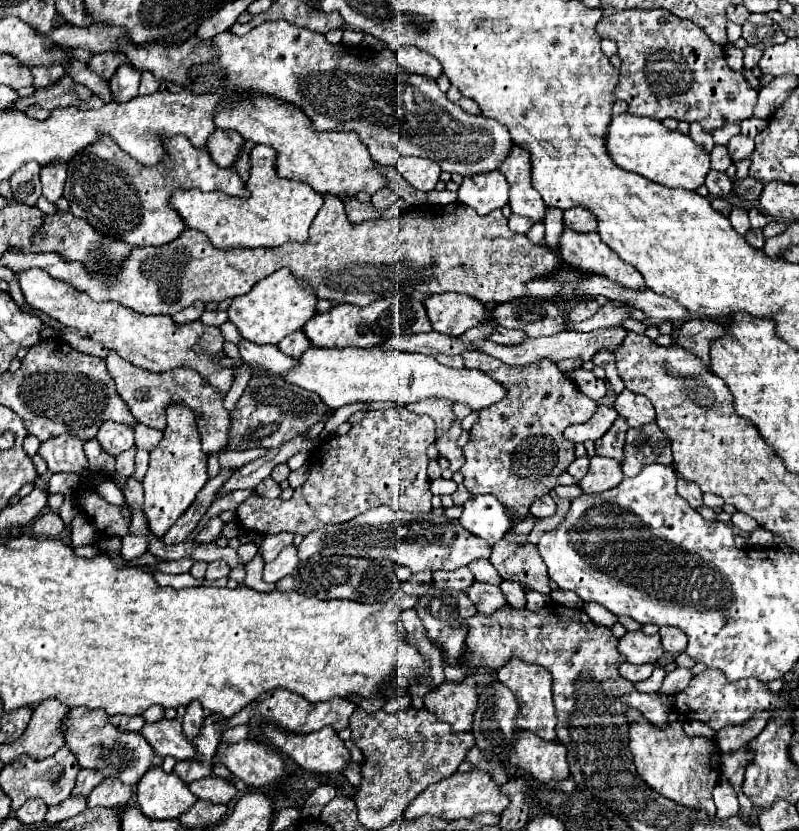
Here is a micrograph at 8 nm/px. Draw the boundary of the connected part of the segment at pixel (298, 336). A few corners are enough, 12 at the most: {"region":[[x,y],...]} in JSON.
{"region":[[301,330],[277,344],[283,354],[299,358],[311,342]]}

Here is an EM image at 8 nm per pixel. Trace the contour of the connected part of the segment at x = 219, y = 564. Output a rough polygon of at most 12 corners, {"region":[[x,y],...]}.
{"region":[[209,562],[205,578],[217,580],[229,574],[227,562]]}

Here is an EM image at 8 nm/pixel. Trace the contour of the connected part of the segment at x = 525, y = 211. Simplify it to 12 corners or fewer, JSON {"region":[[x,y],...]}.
{"region":[[513,144],[499,172],[515,214],[539,220],[545,202],[531,186],[531,160]]}

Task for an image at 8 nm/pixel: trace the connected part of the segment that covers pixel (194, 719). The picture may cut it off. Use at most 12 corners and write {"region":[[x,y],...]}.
{"region":[[193,700],[183,716],[183,734],[199,734],[205,710]]}

